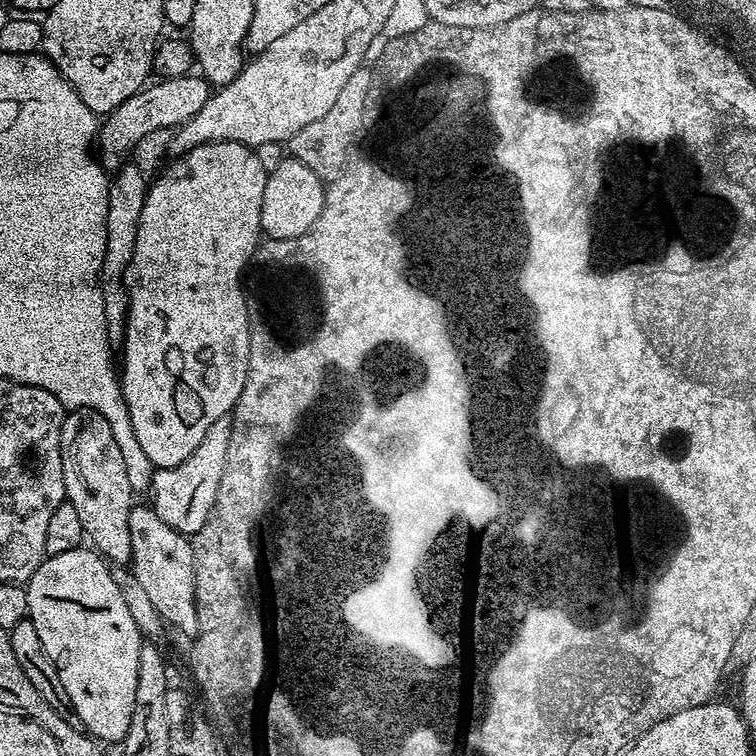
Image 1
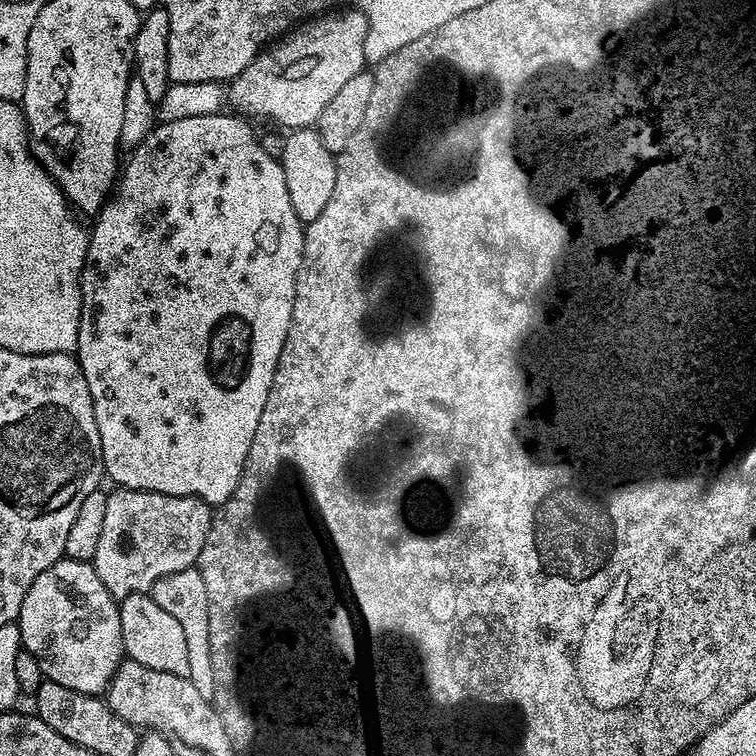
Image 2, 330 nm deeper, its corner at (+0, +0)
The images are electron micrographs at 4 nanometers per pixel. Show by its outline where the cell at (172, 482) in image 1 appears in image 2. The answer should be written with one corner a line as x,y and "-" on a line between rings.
113,487
106,498
106,519
98,550
90,563
102,578
102,586
117,602
135,592
151,593
158,578
178,574
178,570
186,570
199,561
213,515
207,502
196,496

